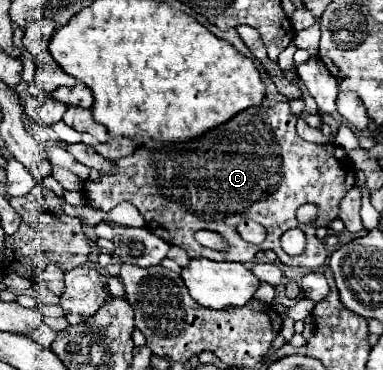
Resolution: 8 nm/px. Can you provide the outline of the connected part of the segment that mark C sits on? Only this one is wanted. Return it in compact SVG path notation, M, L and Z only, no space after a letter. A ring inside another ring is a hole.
M279 102L271 108L265 106L253 106L235 118L231 122L203 134L197 140L191 142L179 142L175 146L157 146L157 142L149 142L147 146L137 148L129 158L121 158L117 162L119 172L101 176L101 182L87 180L83 186L85 200L103 212L113 210L119 202L131 202L139 214L145 218L147 230L163 238L165 242L173 246L181 246L191 258L209 258L209 260L235 260L235 262L251 262L259 250L273 250L281 264L287 266L303 266L309 270L319 270L327 260L327 250L321 240L317 240L315 230L319 226L327 226L333 218L337 218L339 202L341 198L355 186L355 170L351 170L351 160L347 152L337 146L337 160L335 160L335 146L333 144L311 144L297 136L295 132L297 116L291 112L289 102ZM303 204L315 204L317 206L317 218L309 224L297 222L297 208ZM243 218L259 220L261 226L267 230L267 238L263 244L255 246L237 234L237 224ZM289 228L301 228L307 236L307 246L303 254L289 256L281 248L281 236ZM197 230L211 230L225 238L227 250L211 250L201 246L195 240Z

